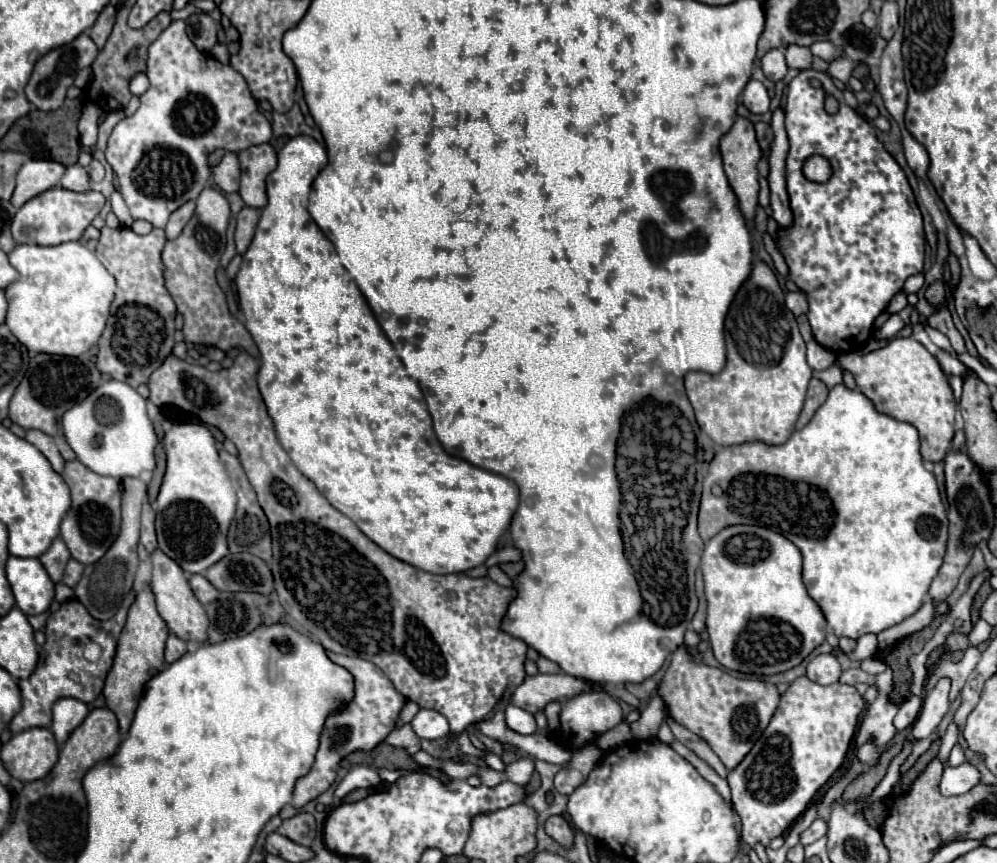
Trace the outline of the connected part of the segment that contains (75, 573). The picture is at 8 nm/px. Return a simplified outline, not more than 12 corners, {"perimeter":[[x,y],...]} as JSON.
{"perimeter":[[75,559],[67,561],[63,583],[75,587],[81,579],[83,565]]}

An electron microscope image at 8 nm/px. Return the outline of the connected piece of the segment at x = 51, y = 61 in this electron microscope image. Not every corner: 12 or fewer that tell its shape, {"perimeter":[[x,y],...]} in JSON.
{"perimeter":[[87,33],[35,63],[25,87],[41,111],[63,105],[75,75],[95,61]]}

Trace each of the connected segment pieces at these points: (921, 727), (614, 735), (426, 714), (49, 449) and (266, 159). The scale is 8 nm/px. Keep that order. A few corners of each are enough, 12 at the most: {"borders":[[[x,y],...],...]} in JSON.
{"borders":[[[939,679],[925,697],[913,739],[925,739],[947,715],[951,681]],[[633,709],[619,727],[597,739],[603,751],[615,749],[633,739],[631,723],[641,713]],[[419,709],[411,727],[419,739],[449,735],[447,719]],[[31,429],[27,439],[47,457],[53,471],[63,471],[53,437]],[[271,143],[237,151],[239,195],[265,207],[265,179],[277,167]]]}

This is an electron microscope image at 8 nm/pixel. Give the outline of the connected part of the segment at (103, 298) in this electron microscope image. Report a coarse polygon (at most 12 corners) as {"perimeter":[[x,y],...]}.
{"perimeter":[[79,241],[17,245],[5,325],[29,351],[99,341],[115,277]]}

